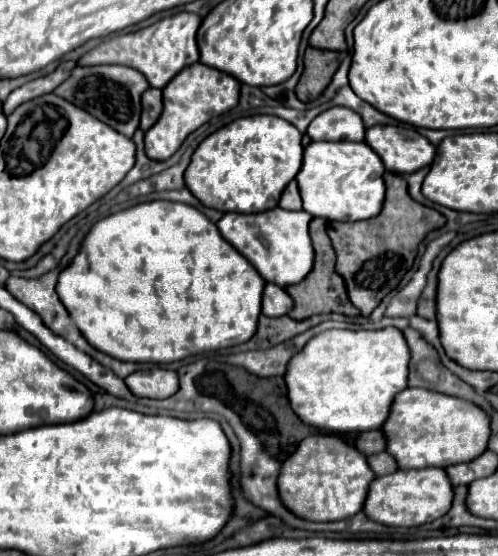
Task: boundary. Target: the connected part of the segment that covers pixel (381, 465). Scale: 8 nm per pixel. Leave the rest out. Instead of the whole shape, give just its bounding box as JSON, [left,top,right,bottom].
[368,452,398,476]

